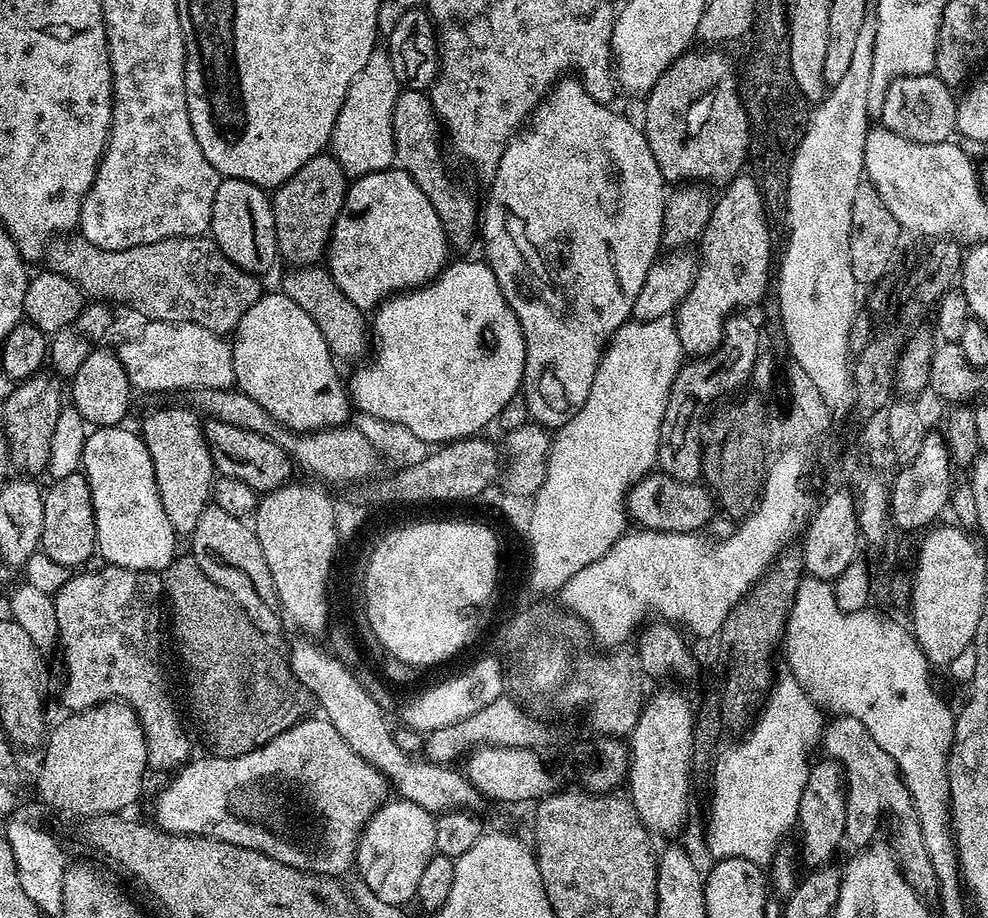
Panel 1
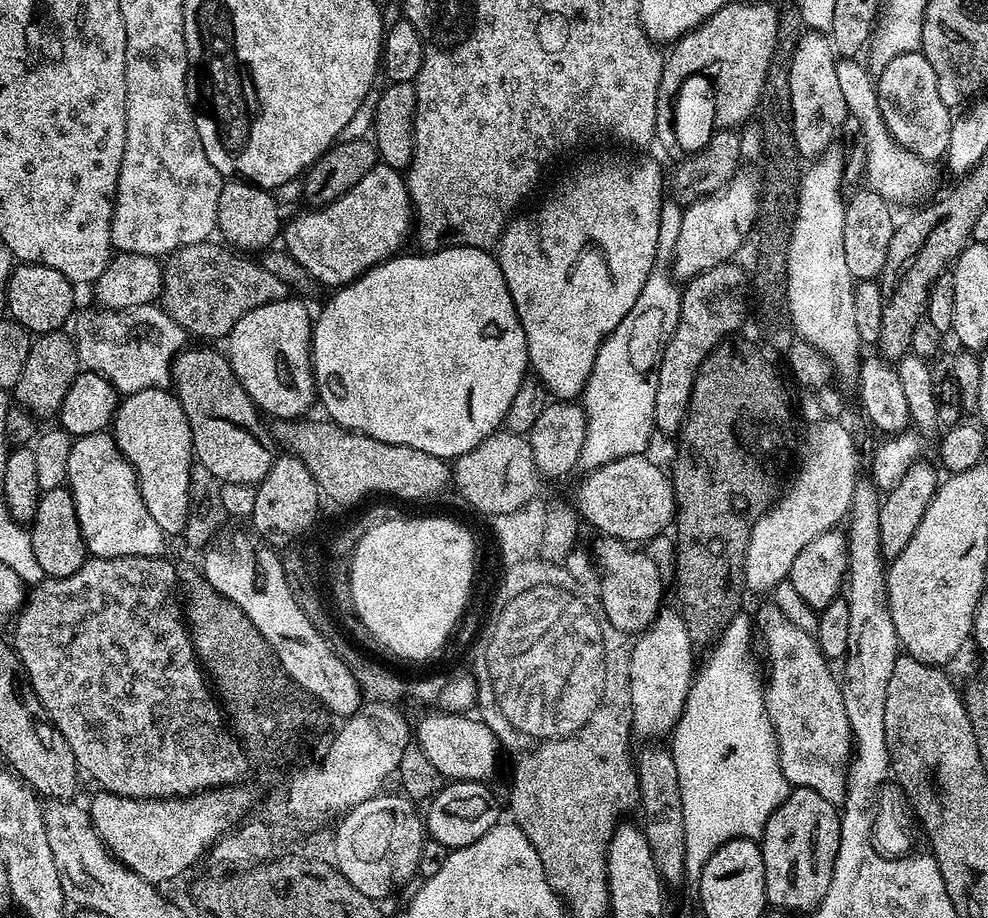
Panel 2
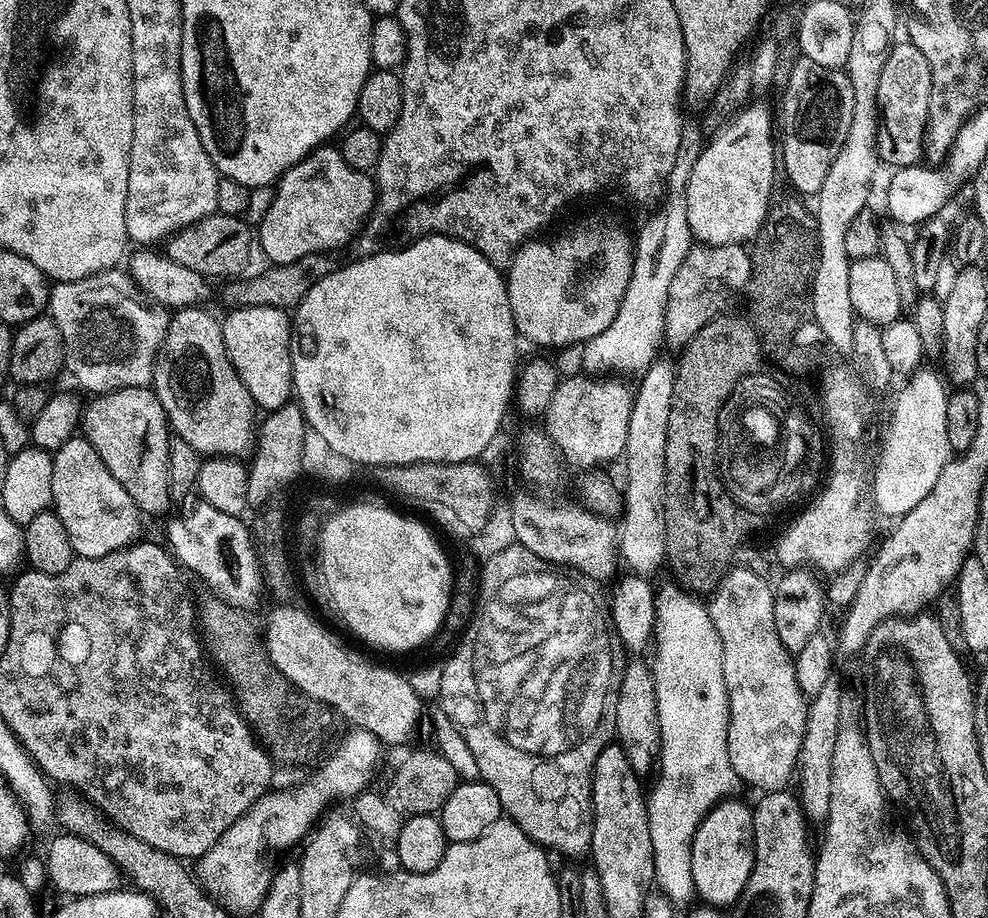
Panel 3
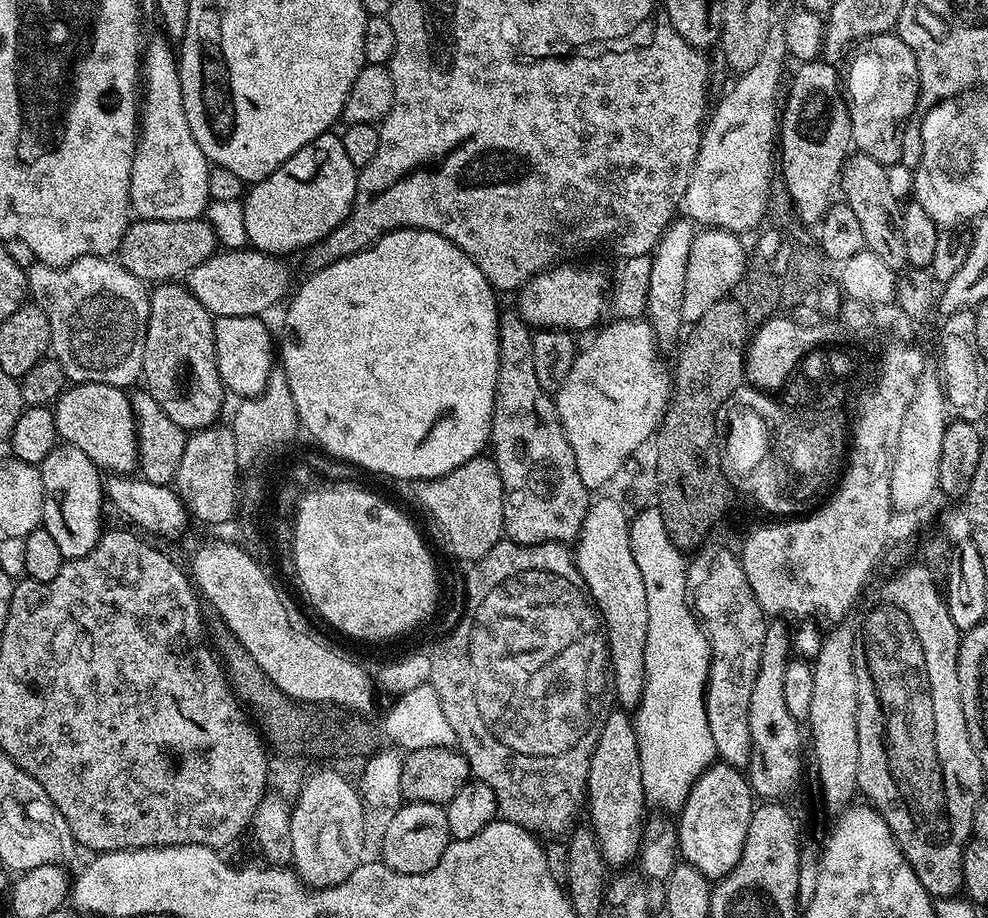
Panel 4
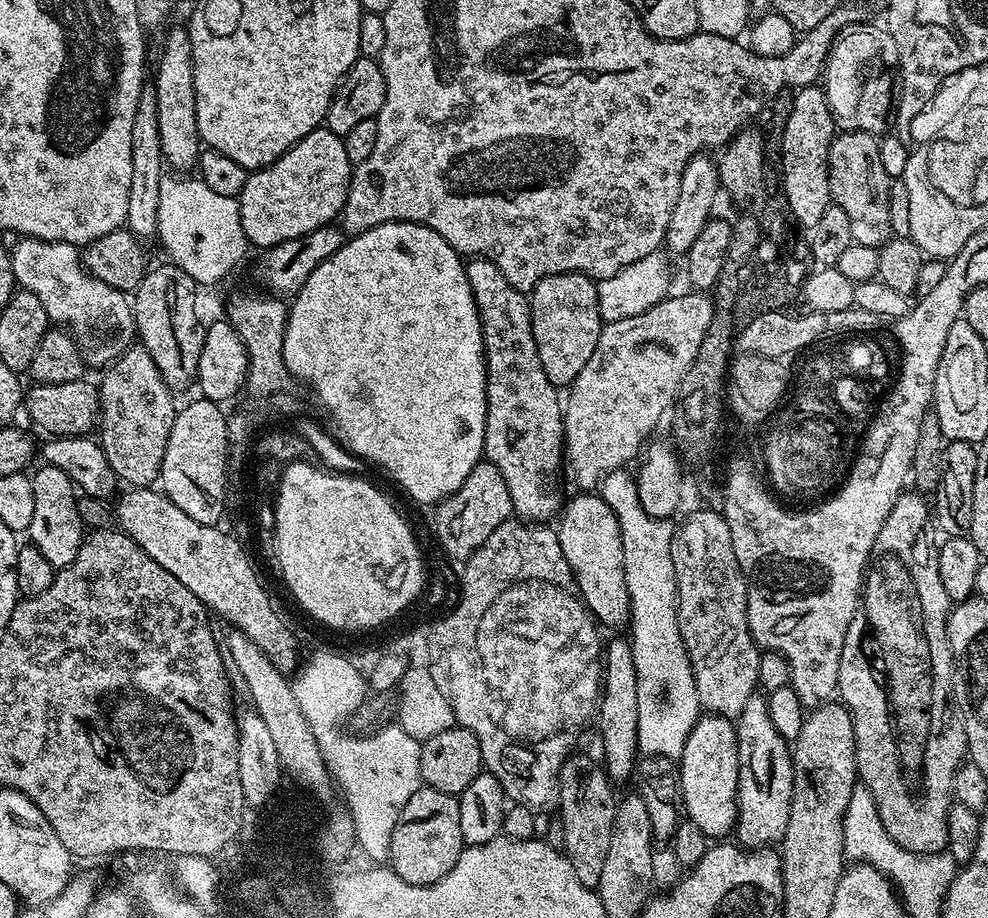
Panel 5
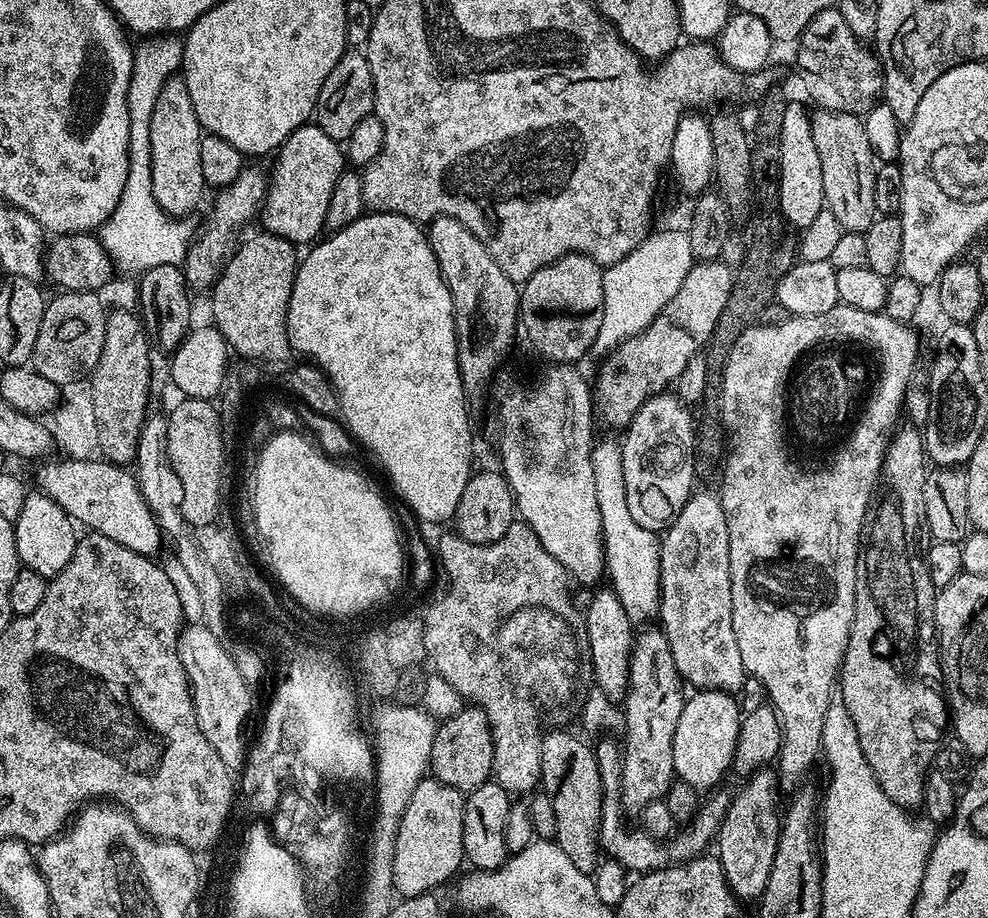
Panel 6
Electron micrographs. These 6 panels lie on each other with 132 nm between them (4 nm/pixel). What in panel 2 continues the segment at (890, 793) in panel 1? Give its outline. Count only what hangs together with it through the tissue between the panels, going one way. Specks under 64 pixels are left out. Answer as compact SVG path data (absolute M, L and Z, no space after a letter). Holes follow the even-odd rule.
M775 606L764 608L755 613L755 623L758 625L758 636L764 639L764 656L768 659L766 668L766 683L764 684L764 705L776 732L776 745L780 756L782 774L788 779L792 788L809 788L822 798L835 801L843 797L844 788L848 785L848 765L852 758L854 741L850 722L846 718L846 710L842 702L841 681L832 673L833 665L820 652L816 645L815 635L807 629L794 626Z

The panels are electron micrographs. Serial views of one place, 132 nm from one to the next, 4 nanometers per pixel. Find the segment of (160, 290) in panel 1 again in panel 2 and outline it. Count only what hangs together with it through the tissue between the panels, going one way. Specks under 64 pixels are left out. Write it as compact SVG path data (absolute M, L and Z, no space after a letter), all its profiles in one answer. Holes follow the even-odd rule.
M212 243L182 246L163 261L164 288L159 298L164 311L170 314L170 318L174 318L174 322L178 322L178 326L182 326L185 332L193 337L205 336L208 339L205 341L208 342L216 342L212 340L218 339L219 336L220 339L228 337L232 333L232 327L238 322L238 318L242 318L242 314L250 314L250 310L258 310L258 306L266 306L270 302L283 300L290 292L288 285L282 282L282 278L270 274L270 270L266 270L263 263L256 261L255 264L252 260L243 260L242 257L235 256L235 254L240 255L235 251L227 247L219 248L218 245Z

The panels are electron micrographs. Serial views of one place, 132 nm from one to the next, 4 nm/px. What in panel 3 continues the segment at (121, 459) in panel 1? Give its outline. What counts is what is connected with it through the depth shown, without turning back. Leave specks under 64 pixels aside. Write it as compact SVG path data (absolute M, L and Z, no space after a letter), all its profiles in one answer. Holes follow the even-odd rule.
M83 435L71 436L56 449L52 461L52 508L62 518L62 526L70 534L70 546L77 557L102 558L102 554L126 548L139 537L136 535L140 532L142 513L134 498L122 490L122 482L106 470L106 462L98 458L98 450Z

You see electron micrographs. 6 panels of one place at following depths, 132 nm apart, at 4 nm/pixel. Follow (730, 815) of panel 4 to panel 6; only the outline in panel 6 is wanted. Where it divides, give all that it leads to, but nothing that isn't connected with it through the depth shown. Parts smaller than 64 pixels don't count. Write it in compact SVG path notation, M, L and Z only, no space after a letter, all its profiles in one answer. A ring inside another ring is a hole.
M713 688L693 691L685 699L682 706L682 718L678 718L678 730L674 730L674 770L679 780L698 790L705 790L704 788L712 790L719 785L716 783L724 775L729 775L742 719L742 707L740 708L736 699L733 693L719 692Z

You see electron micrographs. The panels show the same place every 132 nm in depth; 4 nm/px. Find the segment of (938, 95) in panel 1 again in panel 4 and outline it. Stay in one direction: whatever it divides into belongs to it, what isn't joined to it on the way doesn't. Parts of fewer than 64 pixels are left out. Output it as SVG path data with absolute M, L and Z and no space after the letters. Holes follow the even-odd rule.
M895 31L878 33L856 44L847 66L842 91L848 102L853 145L879 164L900 163L902 134L917 111L916 100L920 97L918 62L910 46Z

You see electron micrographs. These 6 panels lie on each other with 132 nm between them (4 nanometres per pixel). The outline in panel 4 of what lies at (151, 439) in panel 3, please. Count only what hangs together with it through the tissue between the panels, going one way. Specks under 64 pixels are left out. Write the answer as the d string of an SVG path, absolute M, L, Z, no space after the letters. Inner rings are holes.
M98 382L65 387L52 408L57 437L63 443L78 446L105 473L135 473L140 462L139 442L129 397L125 389Z

